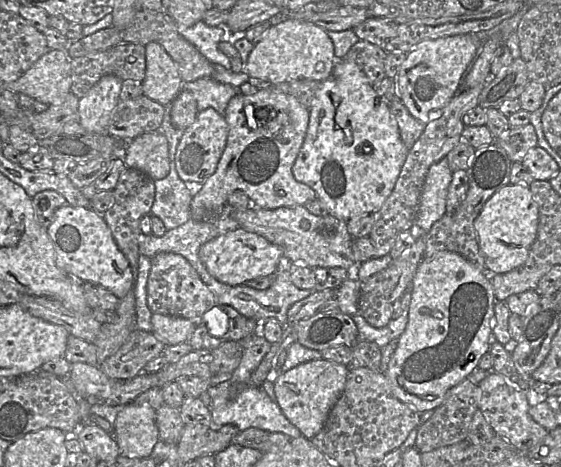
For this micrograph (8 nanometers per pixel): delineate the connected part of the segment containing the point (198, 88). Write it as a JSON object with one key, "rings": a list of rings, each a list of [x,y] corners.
{"rings":[[[213,78],[198,79],[192,82],[183,81],[182,90],[193,93],[199,112],[212,107],[223,116],[230,99],[240,93],[239,88],[217,82]]]}

